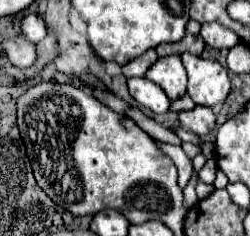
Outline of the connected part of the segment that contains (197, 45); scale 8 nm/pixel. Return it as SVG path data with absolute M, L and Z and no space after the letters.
M186 34L182 40L178 42L164 42L160 46L156 46L156 52L158 56L168 56L168 54L184 54L184 52L190 52L190 54L196 54L200 56L204 50L204 40L200 34Z

